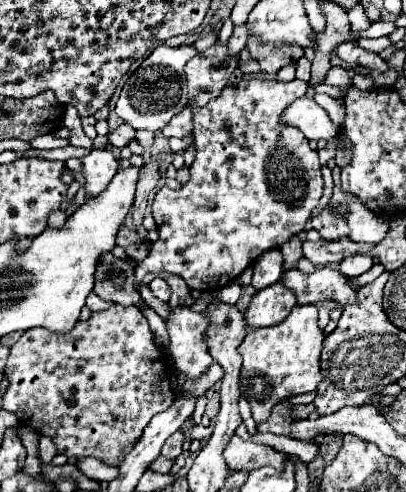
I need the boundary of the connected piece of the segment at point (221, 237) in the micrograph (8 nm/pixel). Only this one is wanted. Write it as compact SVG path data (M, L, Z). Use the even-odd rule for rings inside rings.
M251 78L251 80L241 80L241 82L235 82L235 84L229 84L225 86L225 90L213 98L211 102L207 102L207 106L199 108L195 106L193 108L193 124L195 124L195 148L197 148L197 156L195 156L195 162L191 166L191 180L179 188L179 190L170 190L166 186L162 187L157 194L155 194L155 200L153 200L153 218L157 222L157 230L159 230L159 240L151 246L151 252L149 256L137 266L137 272L147 274L161 274L161 272L167 272L167 274L173 274L173 276L179 276L187 282L189 288L197 288L201 292L213 292L213 290L219 290L221 286L227 286L227 282L233 282L237 280L237 276L247 268L251 266L263 252L267 250L273 250L273 248L281 248L291 236L299 234L303 228L305 228L305 222L311 214L311 210L317 206L321 194L323 194L323 176L321 176L321 162L319 162L319 156L315 150L309 148L309 140L303 138L303 133L297 128L288 126L281 122L281 114L283 110L297 98L305 96L309 90L307 82L303 80L293 80L293 82L279 82L279 80L259 80L259 78Z

